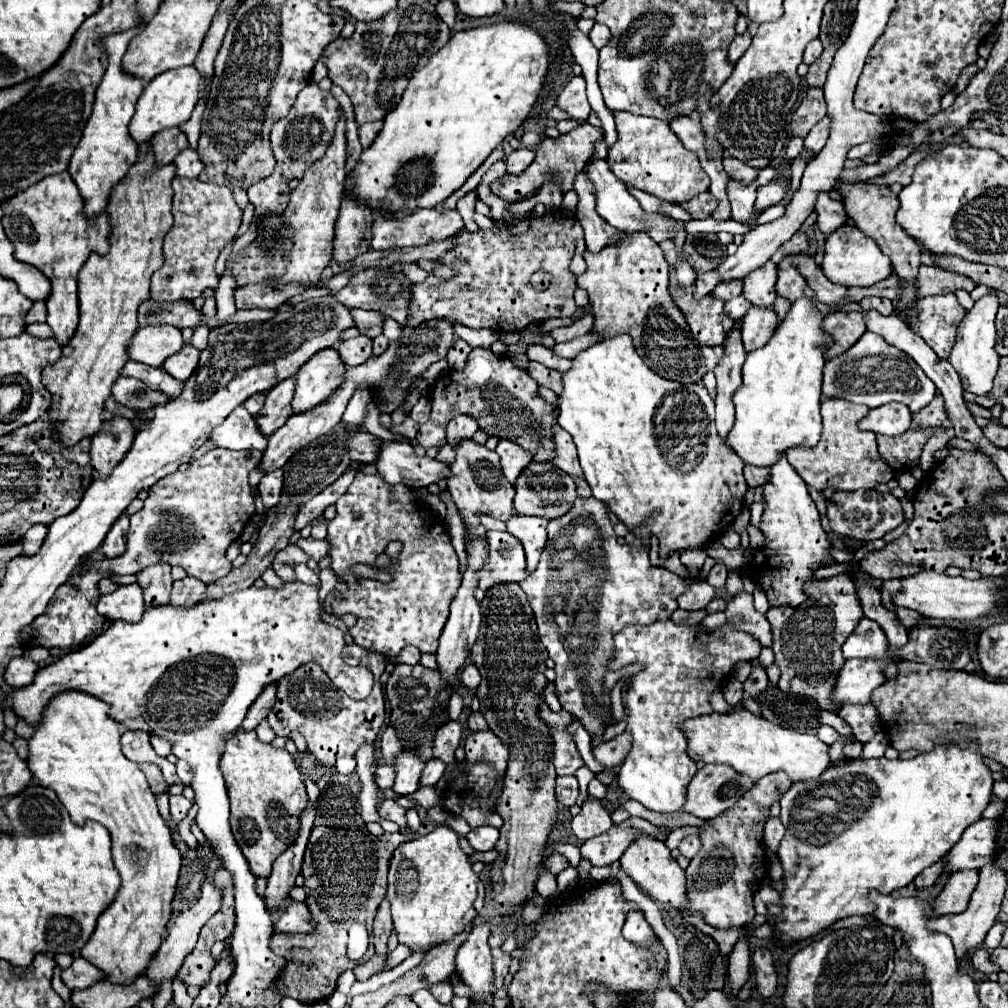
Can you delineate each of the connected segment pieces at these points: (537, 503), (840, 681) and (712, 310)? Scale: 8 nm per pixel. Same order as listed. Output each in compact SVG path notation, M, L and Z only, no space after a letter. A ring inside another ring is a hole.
M530 461L528 469L524 469L524 473L520 473L520 479L516 479L514 509L520 515L538 515L538 517L556 519L572 507L574 499L576 499L576 485L572 477L548 461L546 463Z
M848 659L836 677L832 705L836 709L848 703L870 703L870 695L886 681L878 661Z
M688 289L688 295L682 301L678 301L678 307L686 315L692 335L696 337L696 341L700 341L700 345L722 345L724 337L734 325L734 321L722 311L724 301L718 301L712 295L694 301L692 289Z

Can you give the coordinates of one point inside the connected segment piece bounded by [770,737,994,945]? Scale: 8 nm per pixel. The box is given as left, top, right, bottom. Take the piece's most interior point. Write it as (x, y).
(875, 824)

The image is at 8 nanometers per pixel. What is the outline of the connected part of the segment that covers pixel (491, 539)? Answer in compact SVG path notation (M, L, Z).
M488 531L486 541L490 547L488 561L484 563L480 573L476 573L478 587L482 591L490 589L496 583L508 583L508 581L520 583L522 579L528 577L524 549L512 533Z

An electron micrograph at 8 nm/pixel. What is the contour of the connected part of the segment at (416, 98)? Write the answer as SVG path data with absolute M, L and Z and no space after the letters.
M506 21L506 23L494 23L494 25L482 25L476 29L466 29L466 31L458 31L452 35L452 39L436 53L430 57L428 65L418 69L412 77L410 83L400 99L400 103L396 105L396 109L392 109L392 113L388 113L384 117L384 127L378 133L376 141L364 149L364 153L358 159L358 165L352 171L350 181L346 181L346 187L350 189L350 193L358 199L364 199L370 203L372 209L378 211L388 211L388 213L396 213L396 211L416 211L416 209L424 209L424 207L438 207L440 203L444 203L456 189L460 189L464 185L464 181L482 165L482 161L504 141L504 137L508 137L510 133L518 131L518 127L522 125L522 121L528 117L530 109L534 107L538 93L544 85L546 73L548 73L548 61L550 61L550 45L548 41L540 35L540 31L528 23L522 21Z

